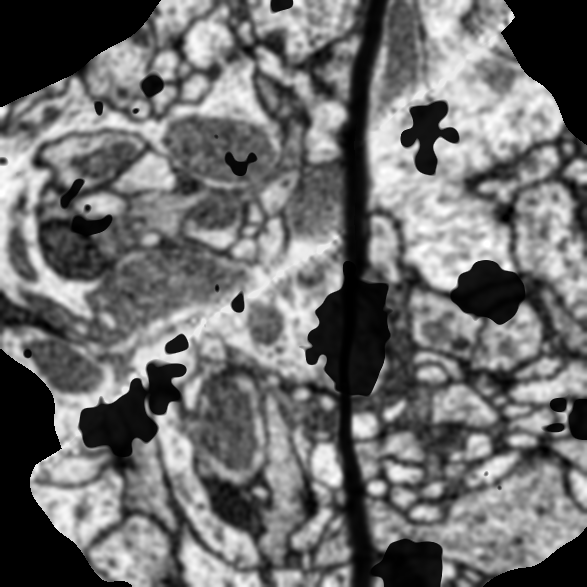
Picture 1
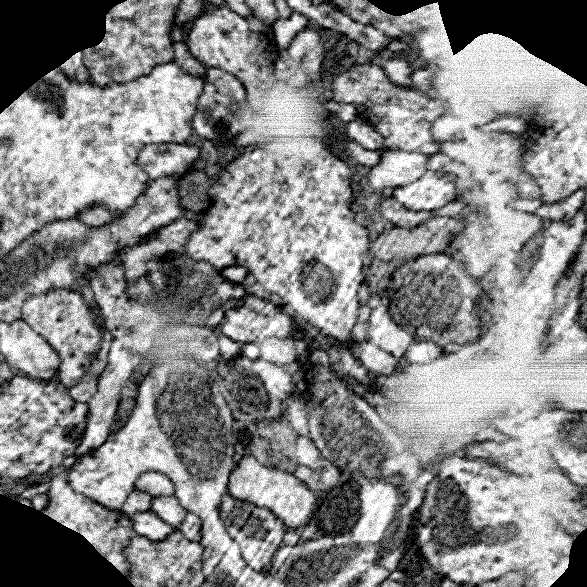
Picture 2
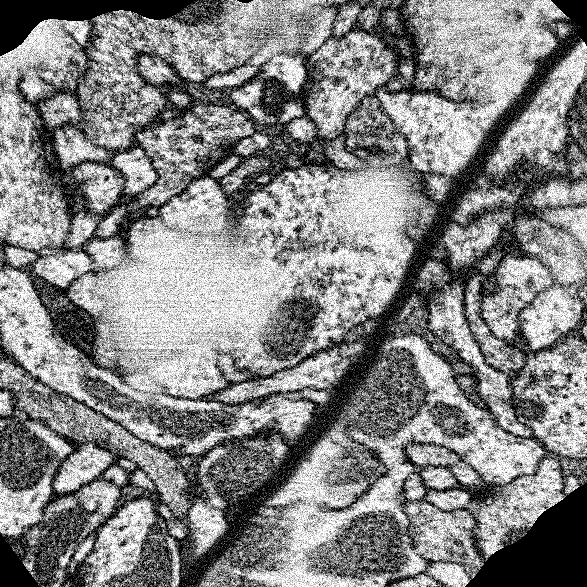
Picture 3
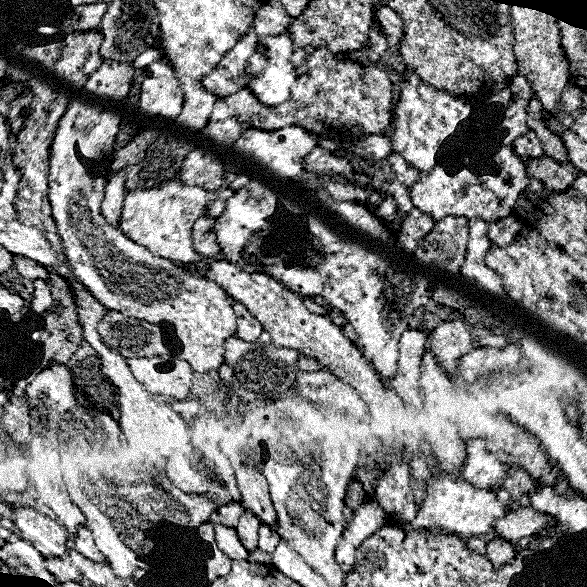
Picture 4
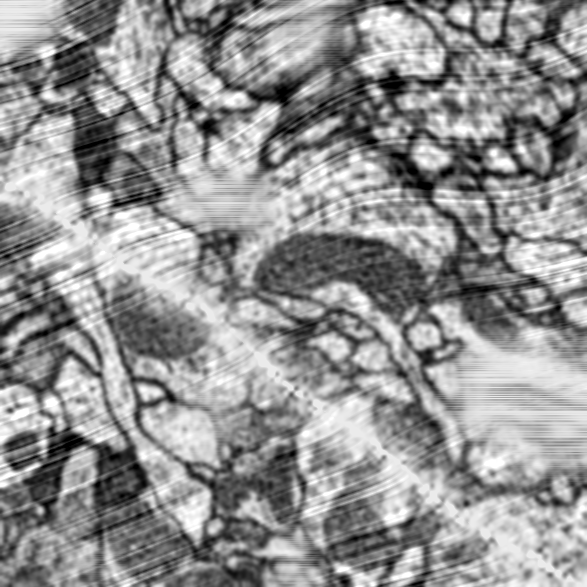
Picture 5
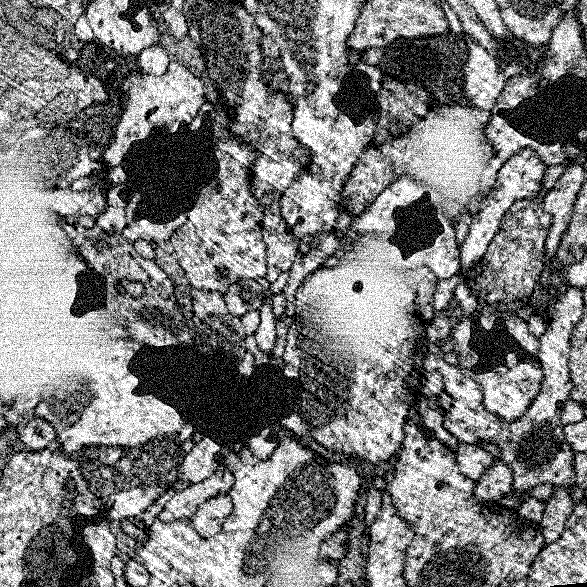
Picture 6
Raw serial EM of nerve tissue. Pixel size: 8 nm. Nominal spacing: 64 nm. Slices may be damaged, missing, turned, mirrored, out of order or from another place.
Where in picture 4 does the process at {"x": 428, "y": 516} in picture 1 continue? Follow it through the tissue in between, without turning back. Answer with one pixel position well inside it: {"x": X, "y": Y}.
{"x": 391, "y": 24}

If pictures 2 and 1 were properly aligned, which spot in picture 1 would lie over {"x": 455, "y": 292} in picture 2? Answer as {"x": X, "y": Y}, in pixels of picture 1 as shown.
{"x": 241, "y": 466}

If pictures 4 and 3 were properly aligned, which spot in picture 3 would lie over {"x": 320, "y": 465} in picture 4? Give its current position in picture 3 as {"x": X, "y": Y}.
{"x": 434, "y": 390}

